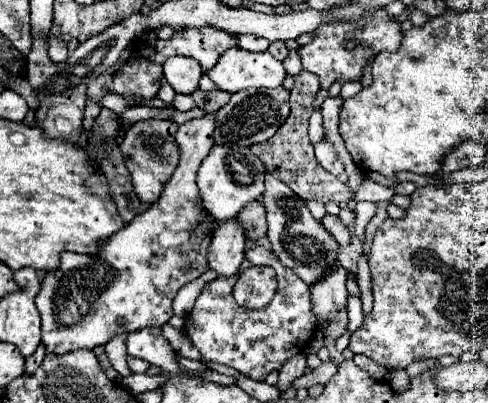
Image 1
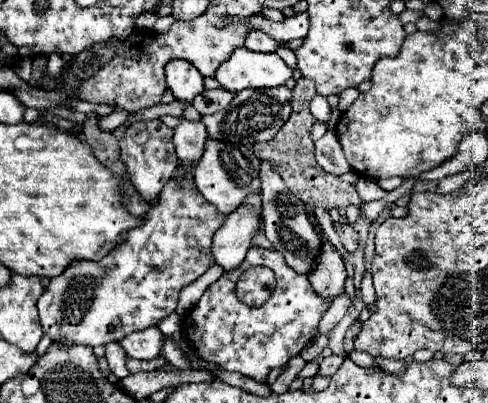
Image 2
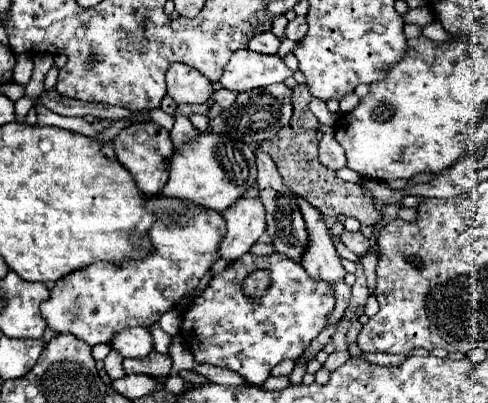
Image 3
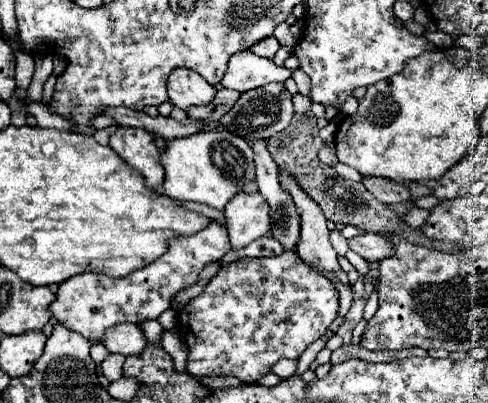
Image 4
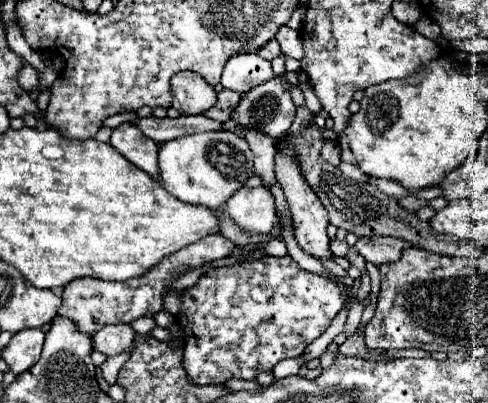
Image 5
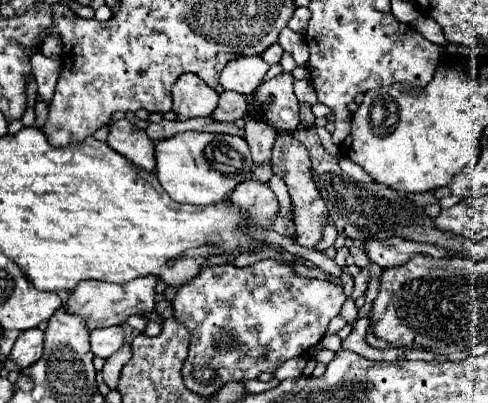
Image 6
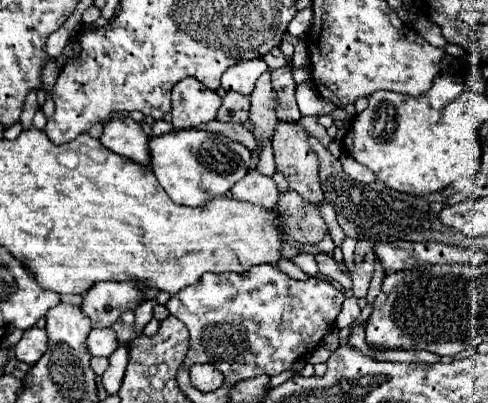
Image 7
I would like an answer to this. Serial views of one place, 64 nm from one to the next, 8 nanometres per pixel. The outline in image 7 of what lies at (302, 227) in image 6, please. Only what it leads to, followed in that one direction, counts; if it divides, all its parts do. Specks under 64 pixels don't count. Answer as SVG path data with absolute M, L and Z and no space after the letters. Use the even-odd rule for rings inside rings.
M276 124L276 132L272 138L272 148L274 148L274 160L276 160L276 170L284 174L284 178L290 184L290 190L296 190L308 204L318 206L324 196L322 188L318 182L318 160L316 154L308 148L306 144L308 132L300 124Z

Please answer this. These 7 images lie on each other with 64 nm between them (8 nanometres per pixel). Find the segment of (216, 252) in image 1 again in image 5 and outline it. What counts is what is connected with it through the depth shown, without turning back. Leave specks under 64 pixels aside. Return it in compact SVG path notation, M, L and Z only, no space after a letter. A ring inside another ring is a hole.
M240 188L228 202L226 202L228 216L236 222L238 228L246 230L248 234L270 234L274 228L274 196L258 188Z

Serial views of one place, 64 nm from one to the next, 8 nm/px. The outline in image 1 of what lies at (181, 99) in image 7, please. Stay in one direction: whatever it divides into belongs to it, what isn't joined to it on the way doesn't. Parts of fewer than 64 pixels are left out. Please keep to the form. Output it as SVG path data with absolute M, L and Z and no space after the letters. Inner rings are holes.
M172 56L164 62L164 78L176 92L190 94L198 88L202 78L202 66L188 56Z

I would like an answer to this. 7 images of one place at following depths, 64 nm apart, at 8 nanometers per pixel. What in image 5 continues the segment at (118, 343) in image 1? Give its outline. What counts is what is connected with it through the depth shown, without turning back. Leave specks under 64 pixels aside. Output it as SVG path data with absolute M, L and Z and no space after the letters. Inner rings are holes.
M116 354L112 358L106 358L106 362L100 366L102 368L102 374L104 378L108 380L108 384L114 384L116 378L118 378L118 372L120 368L124 366L124 362L128 360L128 354Z

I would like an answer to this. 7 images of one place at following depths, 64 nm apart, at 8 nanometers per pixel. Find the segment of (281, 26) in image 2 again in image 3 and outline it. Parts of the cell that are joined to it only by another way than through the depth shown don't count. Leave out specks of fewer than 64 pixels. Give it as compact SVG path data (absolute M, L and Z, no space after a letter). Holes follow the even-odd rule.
M296 16L292 22L288 22L284 38L290 38L294 42L300 42L308 32L308 24L306 24L306 16Z

